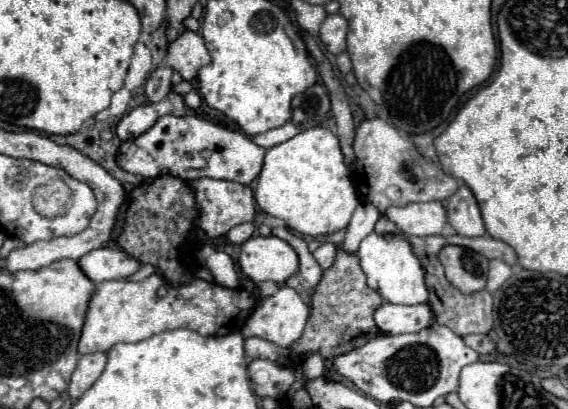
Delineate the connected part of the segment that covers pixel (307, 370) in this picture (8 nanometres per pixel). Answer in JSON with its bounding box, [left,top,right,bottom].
[302,352,325,381]

